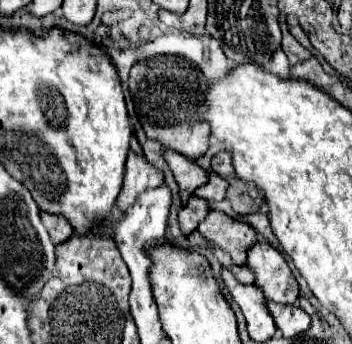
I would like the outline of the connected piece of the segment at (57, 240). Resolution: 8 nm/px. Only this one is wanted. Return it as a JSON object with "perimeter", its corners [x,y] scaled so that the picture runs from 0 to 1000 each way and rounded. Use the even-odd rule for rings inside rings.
{"perimeter":[[[114,610],[114,640],[119,640],[125,663],[136,669],[153,709],[176,709],[182,698],[193,698],[210,680],[210,669],[205,669],[205,657],[193,657],[193,640],[182,634],[182,622],[131,622]]]}

